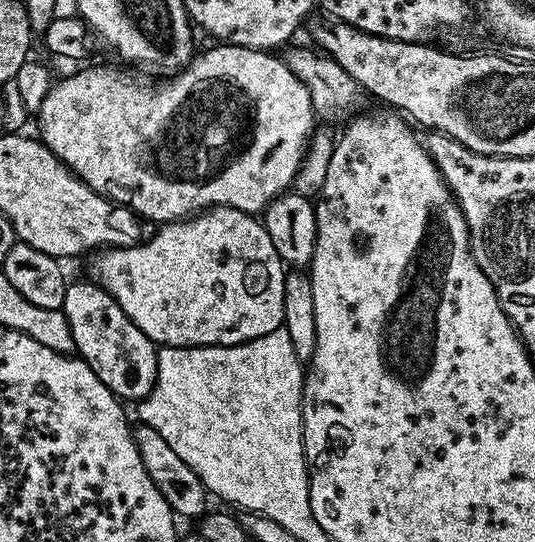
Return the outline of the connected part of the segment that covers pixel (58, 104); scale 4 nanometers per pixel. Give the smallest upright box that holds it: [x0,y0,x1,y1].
[38,42,314,225]

